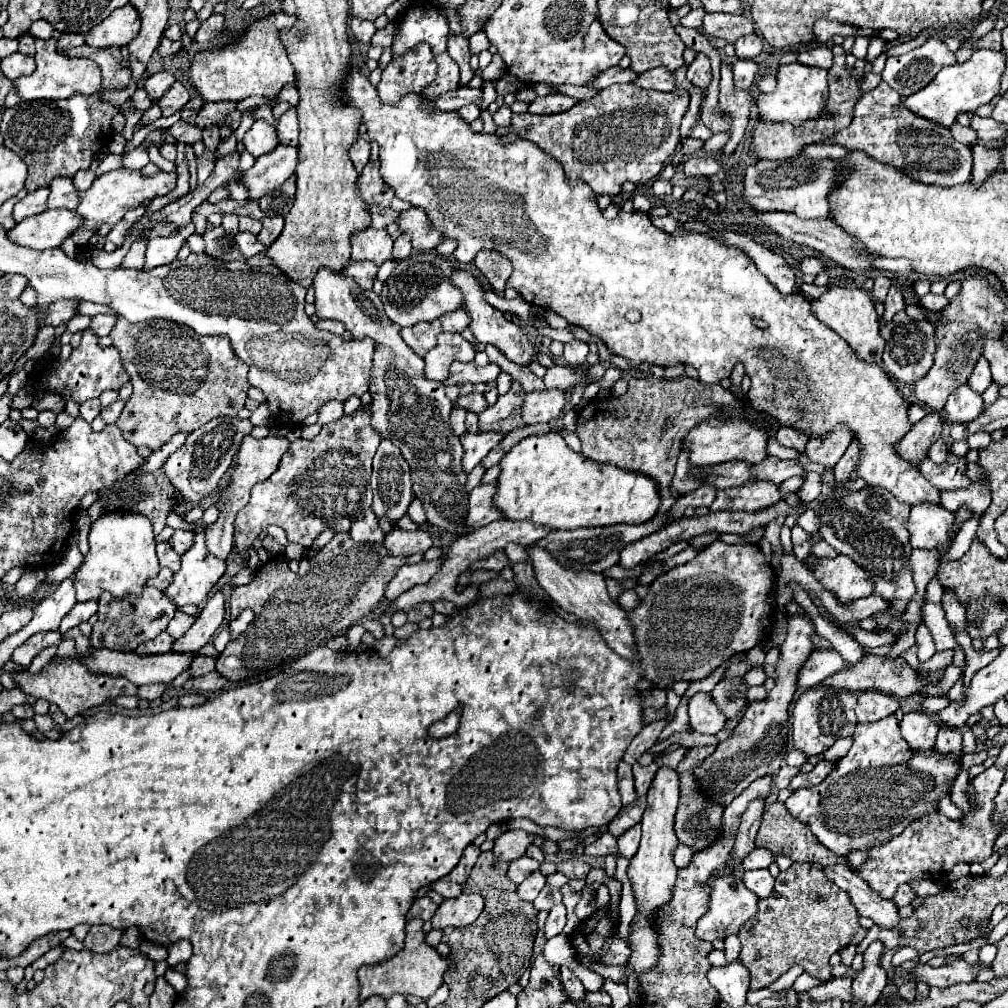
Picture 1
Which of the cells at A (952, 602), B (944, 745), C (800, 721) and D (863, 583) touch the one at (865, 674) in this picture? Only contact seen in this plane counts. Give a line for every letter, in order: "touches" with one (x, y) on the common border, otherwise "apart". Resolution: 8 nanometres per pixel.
A: apart
B: apart
C: touches (838, 689)
D: apart

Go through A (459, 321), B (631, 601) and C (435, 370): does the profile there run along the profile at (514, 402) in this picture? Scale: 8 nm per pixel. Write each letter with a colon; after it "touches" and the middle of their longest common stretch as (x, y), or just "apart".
A: apart
B: apart
C: apart

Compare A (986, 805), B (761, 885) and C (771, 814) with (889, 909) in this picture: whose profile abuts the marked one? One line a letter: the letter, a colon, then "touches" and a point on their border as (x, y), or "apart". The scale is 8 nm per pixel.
A: touches (870, 886)
B: apart
C: touches (836, 863)

